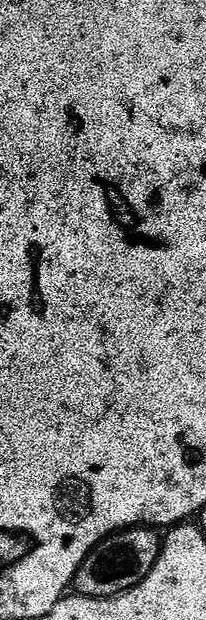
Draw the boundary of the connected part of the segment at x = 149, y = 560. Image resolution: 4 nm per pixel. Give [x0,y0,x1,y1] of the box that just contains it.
[73,526,163,598]

